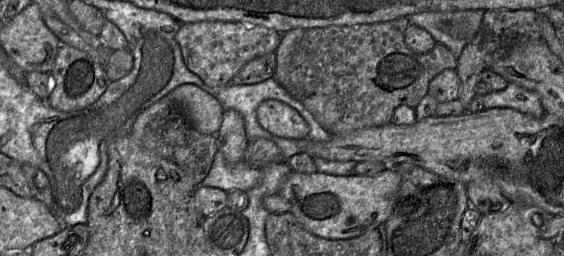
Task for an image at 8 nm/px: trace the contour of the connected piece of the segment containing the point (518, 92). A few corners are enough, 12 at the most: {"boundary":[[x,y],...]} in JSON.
{"boundary":[[514,83],[476,95],[484,109],[545,114],[539,95]]}

